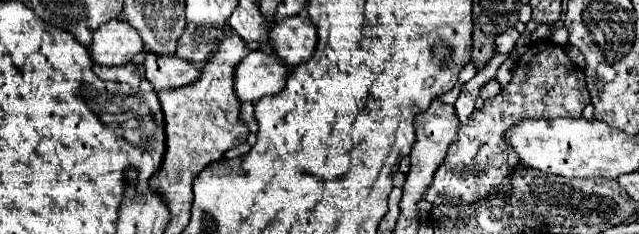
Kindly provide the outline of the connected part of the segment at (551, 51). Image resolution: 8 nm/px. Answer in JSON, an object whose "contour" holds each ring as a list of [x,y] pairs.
{"contour":[[[550,40],[532,42],[530,50],[526,50],[516,64],[514,80],[502,88],[496,98],[486,100],[482,110],[474,110],[468,124],[460,126],[460,138],[450,144],[446,160],[440,164],[432,184],[424,192],[424,200],[436,204],[470,204],[490,192],[506,194],[510,190],[506,176],[510,170],[520,166],[520,160],[504,142],[504,130],[522,118],[580,118],[588,104],[590,96],[584,72],[570,62],[566,50]]]}

